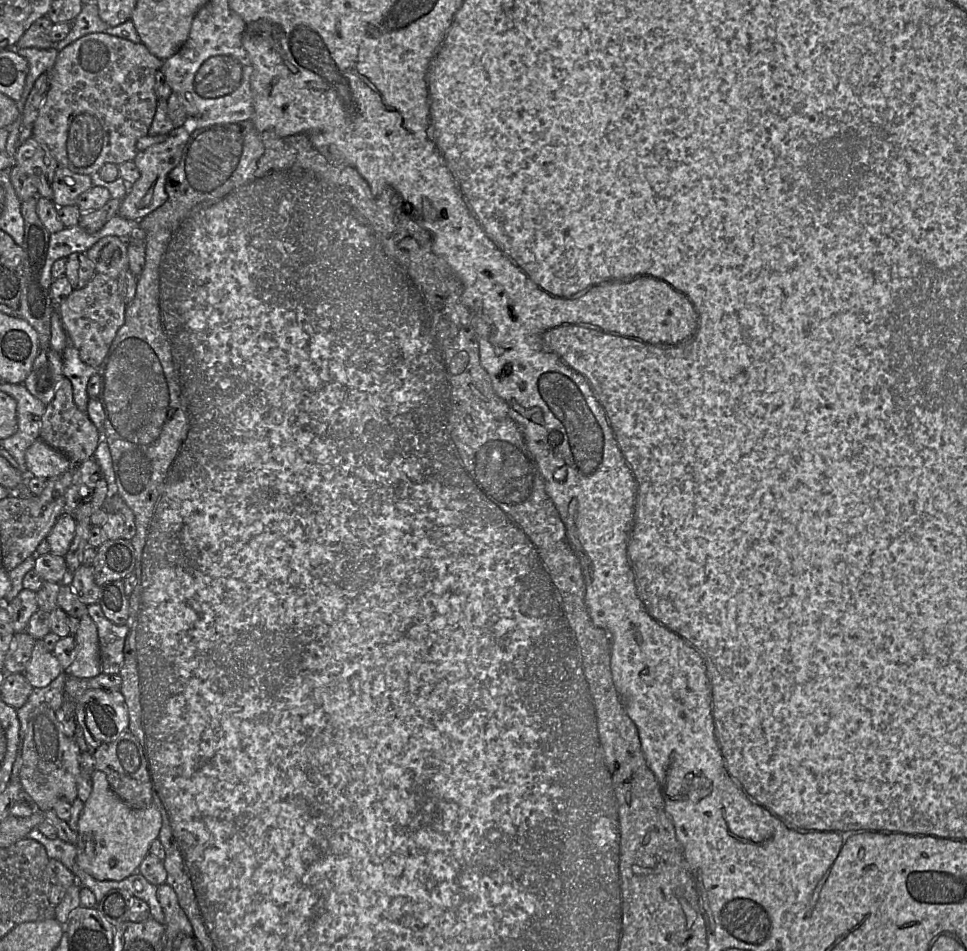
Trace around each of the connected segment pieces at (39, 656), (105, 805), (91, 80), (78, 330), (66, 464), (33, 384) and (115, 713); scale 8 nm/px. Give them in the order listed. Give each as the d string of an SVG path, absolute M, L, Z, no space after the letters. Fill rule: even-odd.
M36 640L31 659L23 673L33 688L44 688L54 681L63 669L52 652L46 650L43 640Z
M95 770L91 779L92 792L78 823L76 864L97 880L121 881L137 872L152 842L158 839L161 814L154 804L145 809L129 807L114 793L103 772Z
M106 33L81 37L58 53L32 136L48 147L59 165L78 174L91 176L106 163L120 165L133 161L137 155L136 143L148 135L156 113L155 76L162 65L163 60L154 56L143 43L133 43Z
M96 273L85 287L74 290L59 305L60 317L70 344L78 349L84 363L94 368L102 364L117 331L125 322L126 304L120 293L117 279Z
M40 438L27 449L25 459L29 475L46 480L74 466L64 454L53 449Z
M44 348L36 357L24 386L33 396L48 405L54 399L63 377L62 355L52 348Z
M86 690L77 703L76 716L92 751L129 731L127 705L119 690Z

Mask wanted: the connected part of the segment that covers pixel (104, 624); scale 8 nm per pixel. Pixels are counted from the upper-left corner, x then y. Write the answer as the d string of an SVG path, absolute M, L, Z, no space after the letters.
M98 603L87 605L87 612L97 627L102 673L119 674L129 627L117 626L108 620Z

